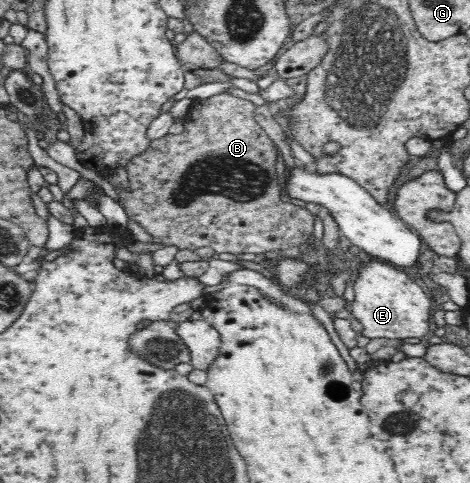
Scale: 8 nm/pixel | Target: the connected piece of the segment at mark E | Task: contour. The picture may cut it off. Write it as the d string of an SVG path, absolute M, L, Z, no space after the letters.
M375 257L368 258L360 263L360 269L355 273L353 281L354 300L348 307L351 317L360 321L362 332L360 335L371 339L408 339L410 337L422 338L428 333L430 317L430 298L424 294L422 287L414 282L407 269L390 265Z

